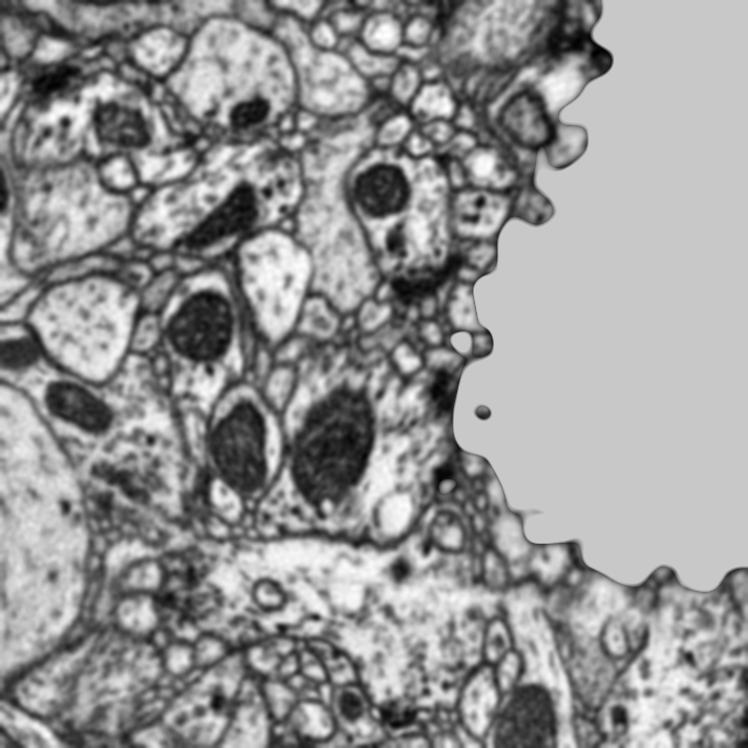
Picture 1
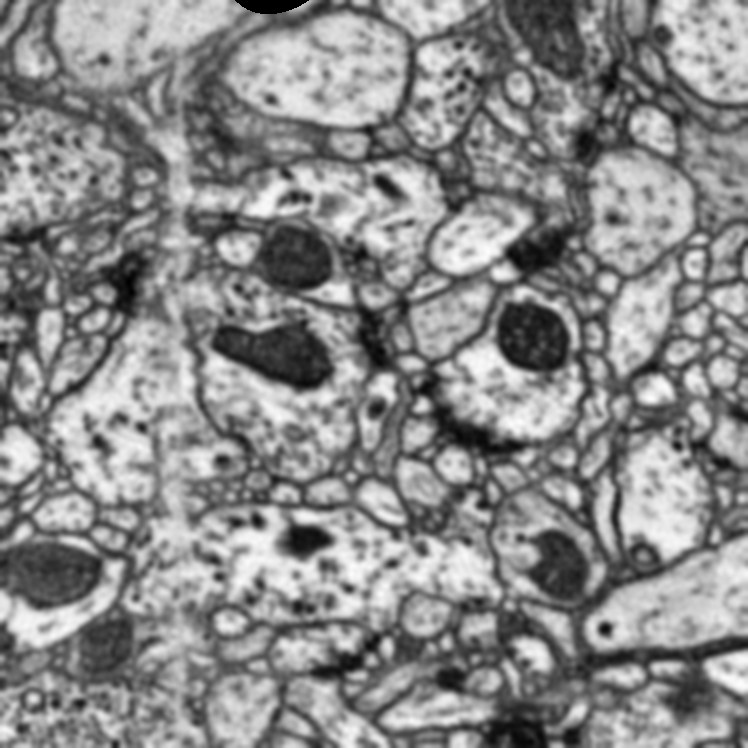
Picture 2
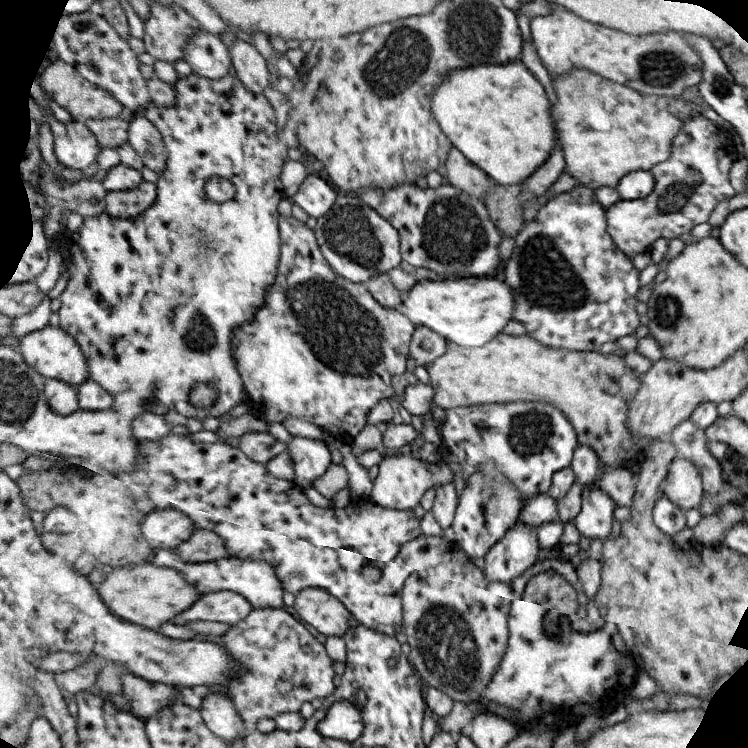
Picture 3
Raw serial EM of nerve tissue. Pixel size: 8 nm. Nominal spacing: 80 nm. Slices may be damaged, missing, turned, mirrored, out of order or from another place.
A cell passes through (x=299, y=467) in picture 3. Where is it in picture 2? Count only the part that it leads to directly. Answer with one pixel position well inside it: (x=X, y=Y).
(x=382, y=499)

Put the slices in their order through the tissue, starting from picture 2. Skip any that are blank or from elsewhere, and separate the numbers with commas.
2, 1, 3

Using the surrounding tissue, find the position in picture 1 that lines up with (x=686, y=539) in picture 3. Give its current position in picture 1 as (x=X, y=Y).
(x=427, y=10)

